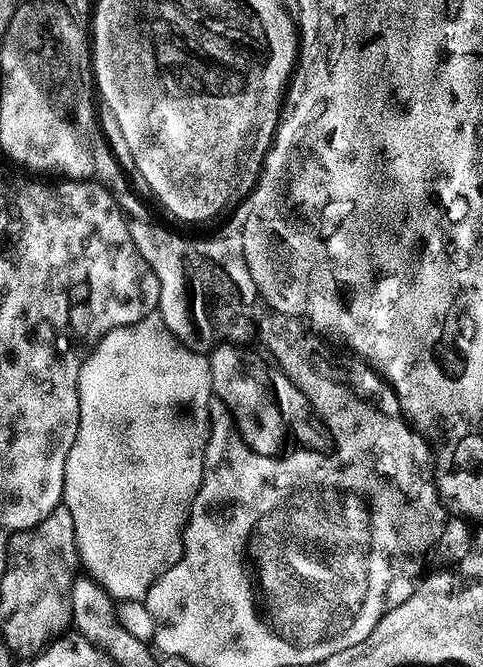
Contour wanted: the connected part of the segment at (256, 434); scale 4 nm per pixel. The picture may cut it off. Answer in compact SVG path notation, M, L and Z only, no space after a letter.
M220 344L212 349L208 356L212 394L228 412L235 435L247 448L263 456L280 456L285 451L286 427L275 398L273 373L268 372L269 361L250 349L235 344Z

